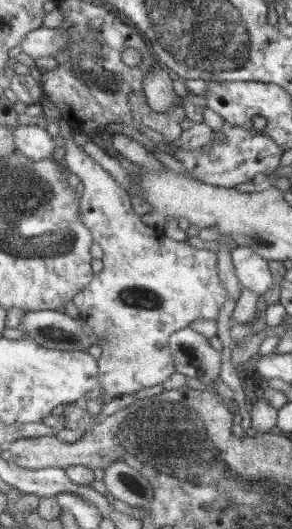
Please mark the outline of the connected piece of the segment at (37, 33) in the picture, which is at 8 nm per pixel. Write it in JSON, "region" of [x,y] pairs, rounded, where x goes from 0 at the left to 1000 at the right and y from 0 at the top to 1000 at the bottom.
{"region":[[[137,49],[99,59],[68,78],[75,100],[103,106],[110,113],[185,106],[199,95],[226,87],[236,70],[199,53]]]}

